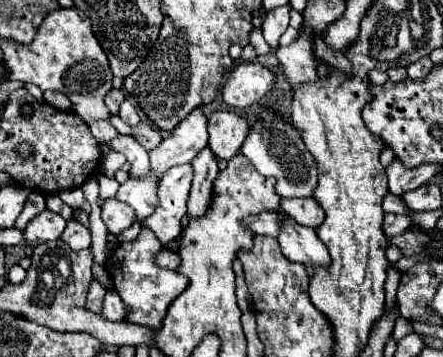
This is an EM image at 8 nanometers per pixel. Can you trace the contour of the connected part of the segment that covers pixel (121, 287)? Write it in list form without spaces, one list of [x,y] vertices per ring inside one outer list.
[[[142,228],[138,238],[132,242],[122,242],[116,248],[112,248],[112,254],[108,258],[108,272],[114,282],[114,290],[120,294],[124,308],[126,308],[126,322],[148,326],[150,330],[162,328],[162,318],[168,312],[168,306],[176,296],[182,294],[184,288],[188,288],[188,278],[178,272],[162,270],[156,264],[156,252],[162,250],[162,244],[152,234],[150,228]]]

